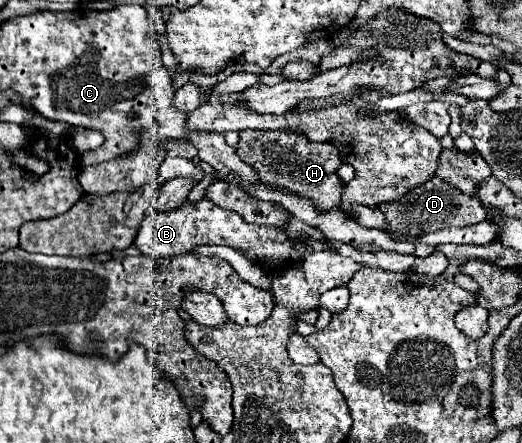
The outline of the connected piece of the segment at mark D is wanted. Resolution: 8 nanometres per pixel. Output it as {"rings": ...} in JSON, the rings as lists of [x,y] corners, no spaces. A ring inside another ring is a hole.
{"rings":[[[438,176],[414,188],[414,192],[406,194],[398,204],[382,204],[380,210],[384,212],[388,222],[388,232],[394,234],[394,238],[436,232],[448,226],[472,226],[488,218],[486,208],[482,208],[482,202],[476,196],[466,196],[458,192],[458,188],[452,188]]]}

